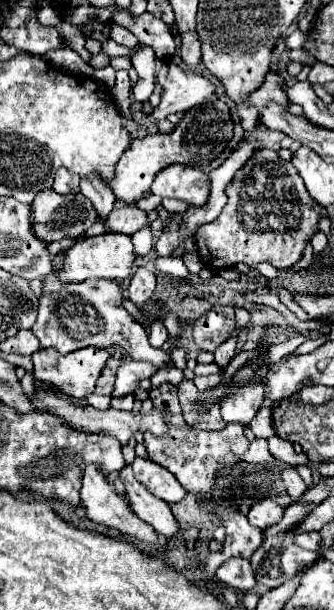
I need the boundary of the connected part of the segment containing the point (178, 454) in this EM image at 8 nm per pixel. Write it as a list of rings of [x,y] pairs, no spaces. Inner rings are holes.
[[[183,416],[171,418],[171,430],[169,434],[155,438],[153,434],[145,434],[145,446],[149,452],[149,458],[169,472],[177,476],[177,480],[187,486],[187,492],[195,494],[207,494],[211,492],[215,484],[215,472],[227,466],[235,466],[241,456],[247,450],[249,440],[243,434],[243,426],[227,424],[221,432],[207,432],[207,430],[187,430],[187,424],[183,422]]]

